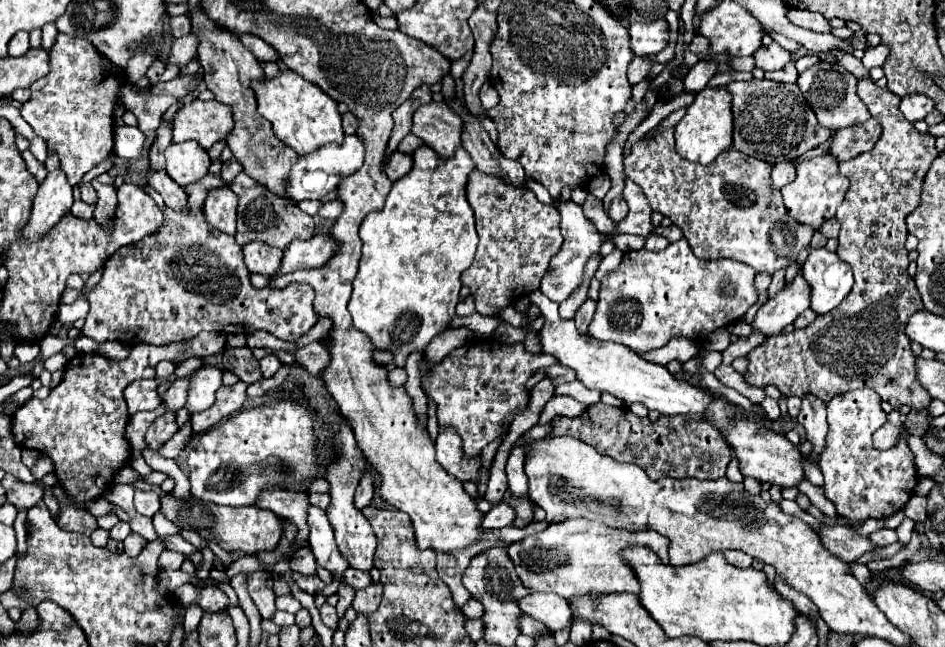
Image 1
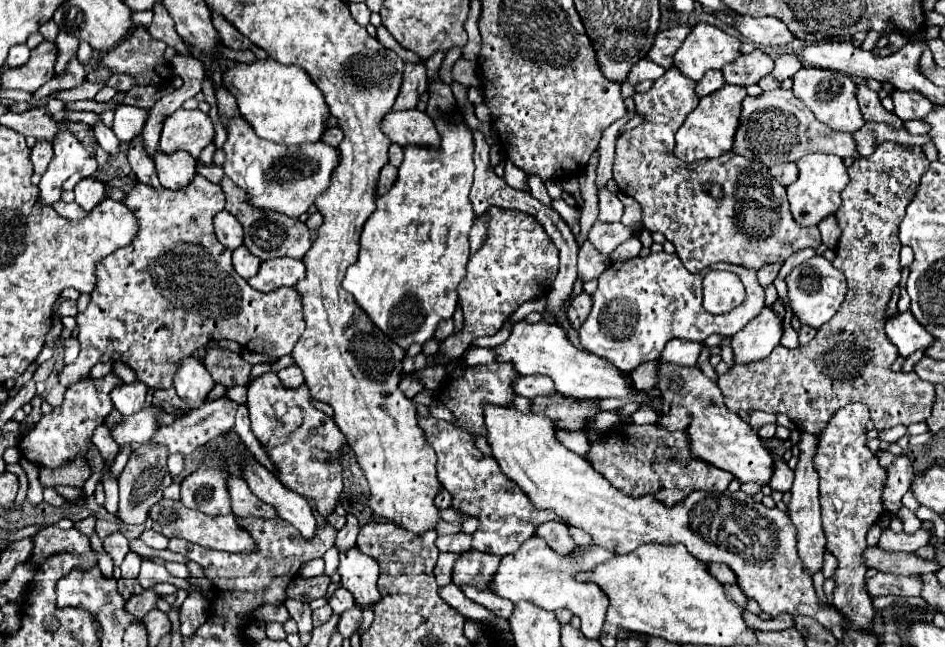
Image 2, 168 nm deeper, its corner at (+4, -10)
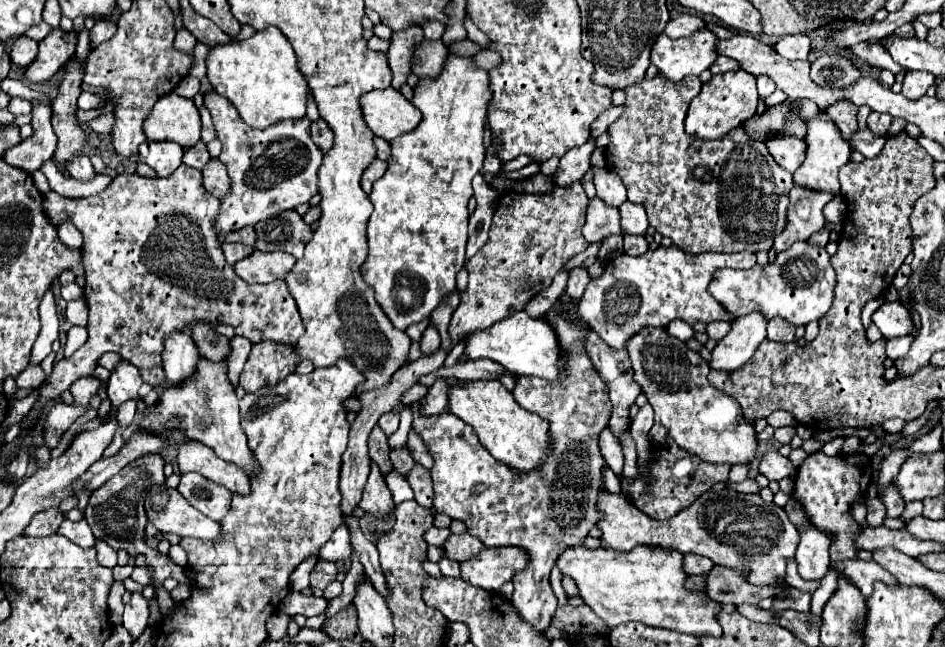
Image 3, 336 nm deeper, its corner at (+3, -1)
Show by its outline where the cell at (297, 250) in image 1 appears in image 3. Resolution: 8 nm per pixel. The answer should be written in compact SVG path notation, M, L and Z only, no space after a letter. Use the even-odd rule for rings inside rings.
M254 250L248 258L234 264L236 274L246 282L258 282L268 284L278 278L284 278L296 264L296 258L292 254L284 252L260 252Z

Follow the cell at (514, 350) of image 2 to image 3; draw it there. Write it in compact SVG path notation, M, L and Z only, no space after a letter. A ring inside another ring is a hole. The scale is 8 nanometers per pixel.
M524 310L496 322L490 330L480 330L480 332L470 334L466 338L464 352L472 360L478 360L478 358L494 360L518 376L532 374L532 376L552 380L552 382L562 378L562 366L560 366L562 346L560 346L560 340L558 340L554 326L544 318L540 318L540 320L530 318Z

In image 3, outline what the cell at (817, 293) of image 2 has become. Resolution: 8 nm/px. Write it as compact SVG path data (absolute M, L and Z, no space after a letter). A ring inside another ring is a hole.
M796 242L786 252L780 252L766 268L750 268L750 270L734 270L720 268L714 272L712 282L708 284L708 292L730 312L736 316L750 314L754 310L762 312L768 320L774 316L782 316L792 324L808 324L812 320L820 320L834 300L836 288L836 272L830 266L830 256L824 248L810 246L806 242Z

